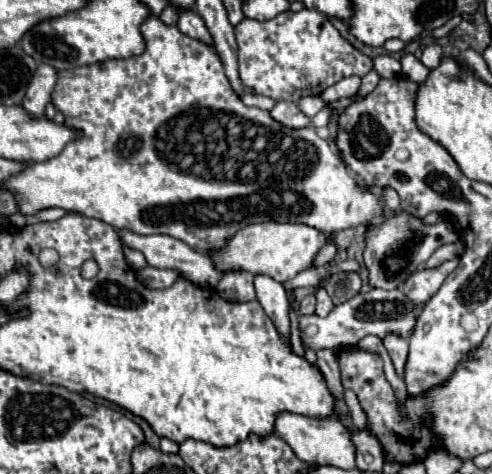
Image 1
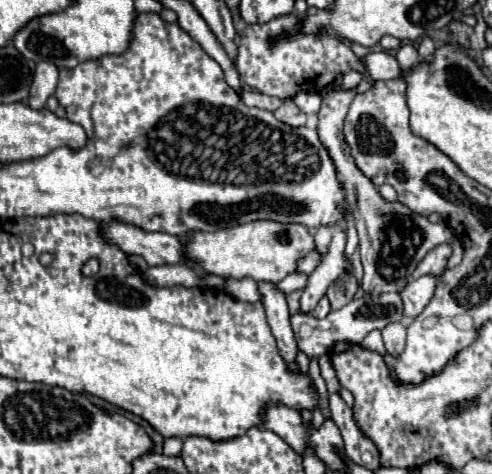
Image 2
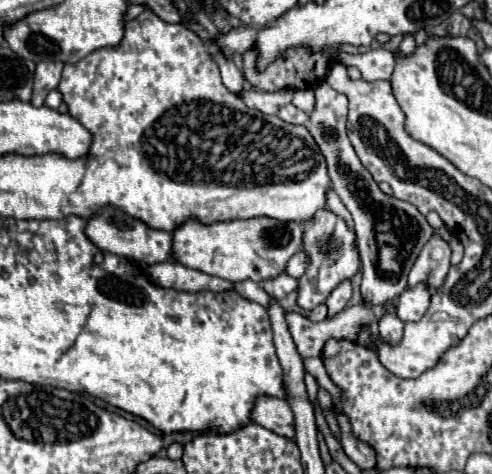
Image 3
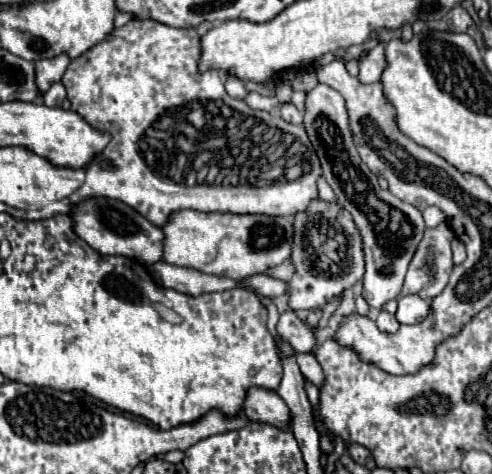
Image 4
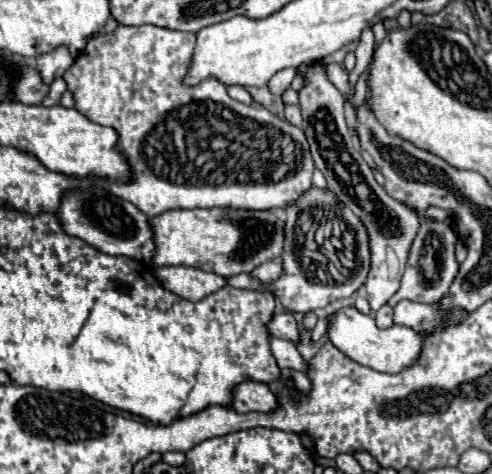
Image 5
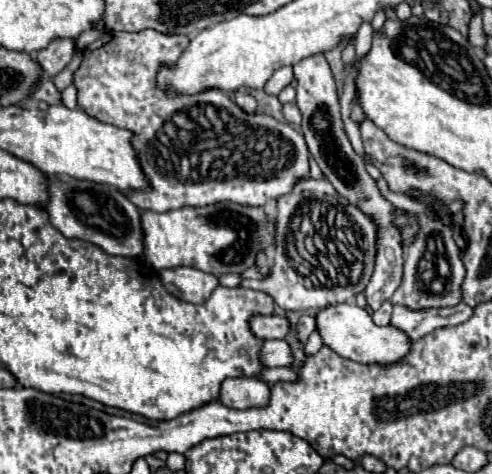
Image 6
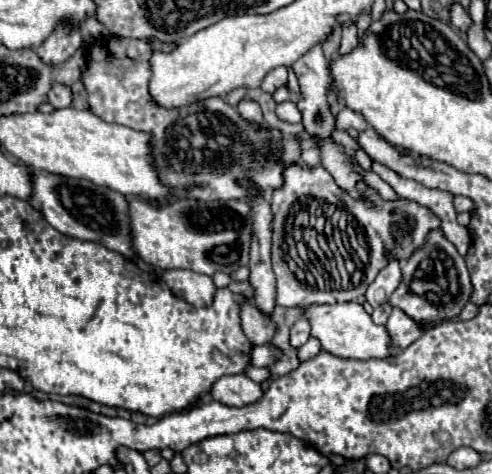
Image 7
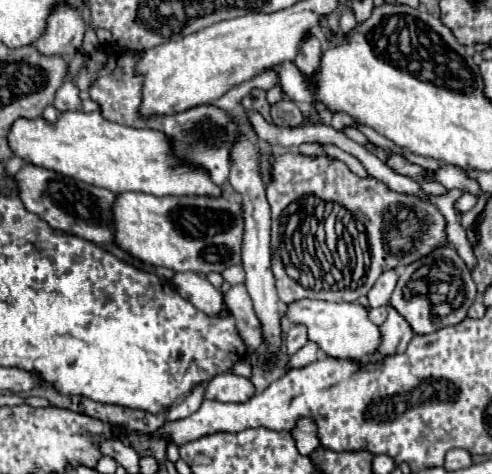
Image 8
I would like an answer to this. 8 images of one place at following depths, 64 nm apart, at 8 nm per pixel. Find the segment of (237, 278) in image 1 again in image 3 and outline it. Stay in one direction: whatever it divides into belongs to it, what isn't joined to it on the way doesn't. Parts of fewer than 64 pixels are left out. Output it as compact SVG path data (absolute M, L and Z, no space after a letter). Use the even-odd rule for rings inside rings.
M244 280L240 284L234 284L234 290L244 296L246 300L252 300L252 302L258 302L262 304L264 308L268 308L268 302L270 302L270 296L260 288L260 284L252 282L252 280Z

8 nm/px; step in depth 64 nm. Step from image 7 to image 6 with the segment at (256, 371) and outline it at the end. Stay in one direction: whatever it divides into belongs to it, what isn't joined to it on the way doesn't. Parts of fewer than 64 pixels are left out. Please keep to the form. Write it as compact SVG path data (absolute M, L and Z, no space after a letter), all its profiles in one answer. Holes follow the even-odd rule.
M268 368L258 378L264 382L270 382L270 384L274 384L274 382L296 382L298 372L292 368Z

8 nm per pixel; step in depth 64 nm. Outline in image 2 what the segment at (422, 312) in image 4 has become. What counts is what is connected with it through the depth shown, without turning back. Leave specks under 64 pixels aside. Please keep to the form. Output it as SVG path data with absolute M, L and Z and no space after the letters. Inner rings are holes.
M425 275L416 280L413 278L408 280L404 290L400 292L400 296L404 300L404 314L408 318L416 318L426 308L426 304L430 302L434 295L439 278Z

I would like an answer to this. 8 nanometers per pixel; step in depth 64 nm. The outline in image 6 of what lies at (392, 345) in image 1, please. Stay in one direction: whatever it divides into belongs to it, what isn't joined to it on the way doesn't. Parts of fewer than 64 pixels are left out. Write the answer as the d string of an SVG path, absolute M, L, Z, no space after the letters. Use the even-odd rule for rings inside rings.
M384 302L384 304L372 314L372 318L374 318L374 322L376 322L378 326L388 326L388 324L390 324L390 316L392 316L392 304L390 304L390 302Z

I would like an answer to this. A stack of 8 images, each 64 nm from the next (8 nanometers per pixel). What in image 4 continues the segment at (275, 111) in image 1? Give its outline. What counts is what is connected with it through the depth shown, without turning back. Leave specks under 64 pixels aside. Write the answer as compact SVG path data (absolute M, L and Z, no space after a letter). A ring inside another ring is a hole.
M284 104L280 110L280 116L292 124L302 124L302 120L304 120L304 114L294 104Z

